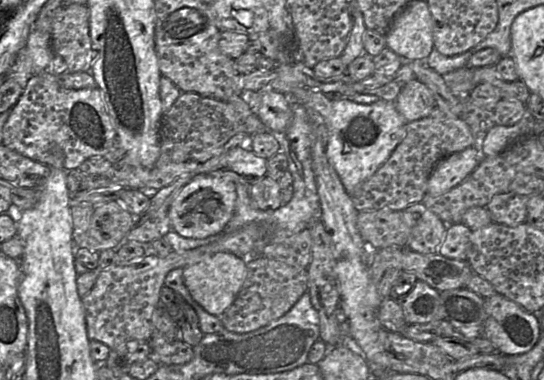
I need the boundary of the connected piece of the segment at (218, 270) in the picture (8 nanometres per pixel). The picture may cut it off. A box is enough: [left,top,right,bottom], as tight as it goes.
[183,253,246,318]

